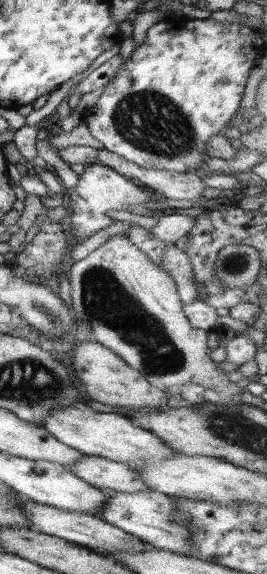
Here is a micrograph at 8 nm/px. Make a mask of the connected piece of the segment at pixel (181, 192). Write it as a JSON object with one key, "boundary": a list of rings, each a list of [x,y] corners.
{"boundary":[[[97,149],[99,164],[106,165],[137,183],[167,199],[197,201],[203,197],[207,185],[202,175],[195,171],[178,172],[166,169],[146,168],[131,163],[128,159],[107,149]]]}

